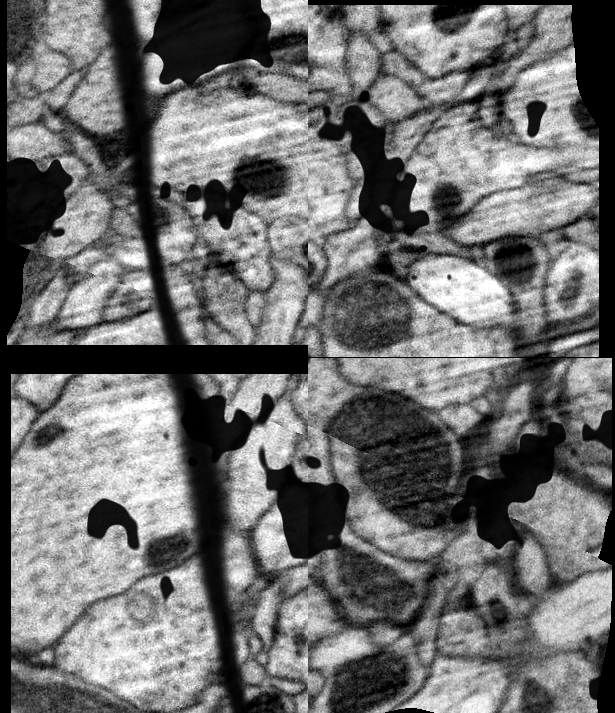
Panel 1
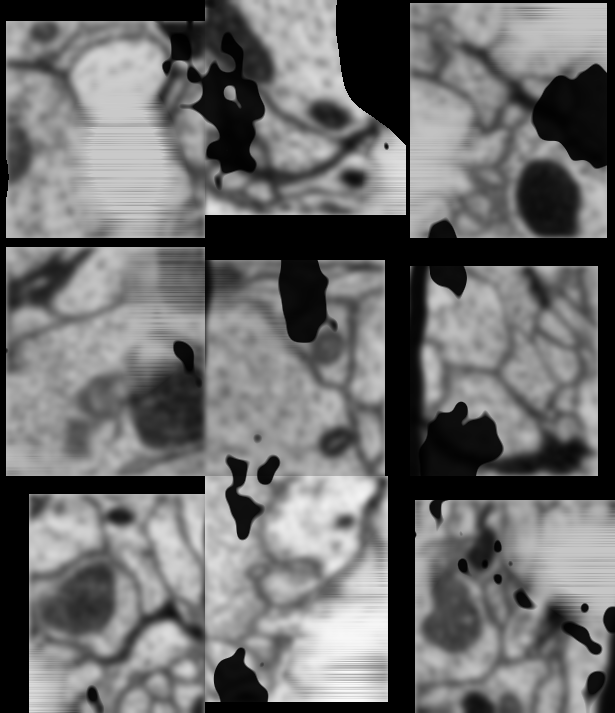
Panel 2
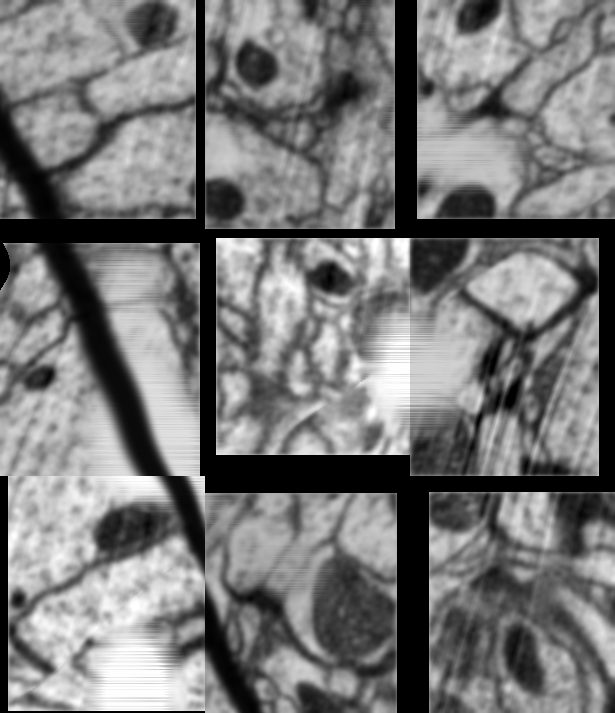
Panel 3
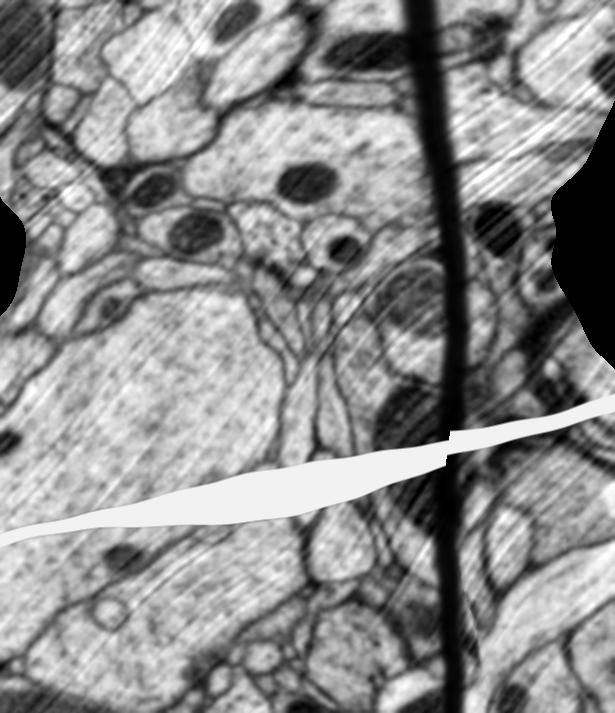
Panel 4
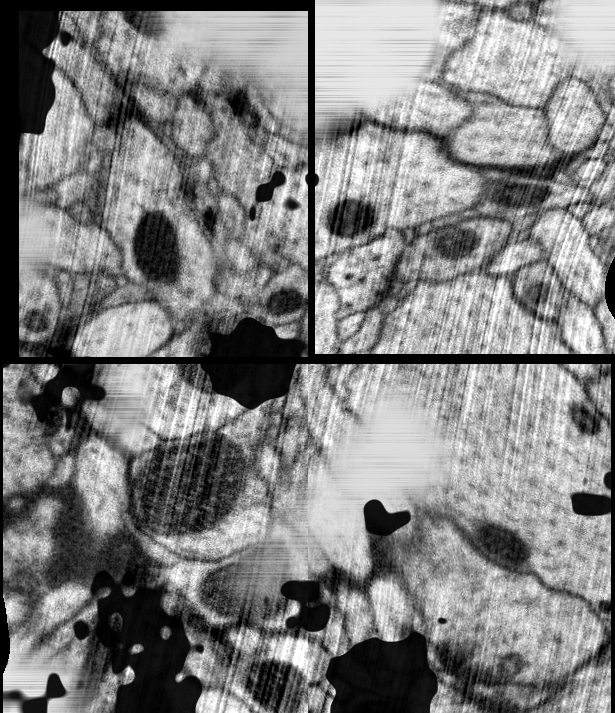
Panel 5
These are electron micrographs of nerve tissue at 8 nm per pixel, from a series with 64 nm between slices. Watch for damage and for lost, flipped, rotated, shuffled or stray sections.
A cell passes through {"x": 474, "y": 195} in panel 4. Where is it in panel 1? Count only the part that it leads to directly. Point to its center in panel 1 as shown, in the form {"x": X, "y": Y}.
{"x": 527, "y": 214}

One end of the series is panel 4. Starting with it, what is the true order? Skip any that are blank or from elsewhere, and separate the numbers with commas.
4, 1, 5, 3, 2

